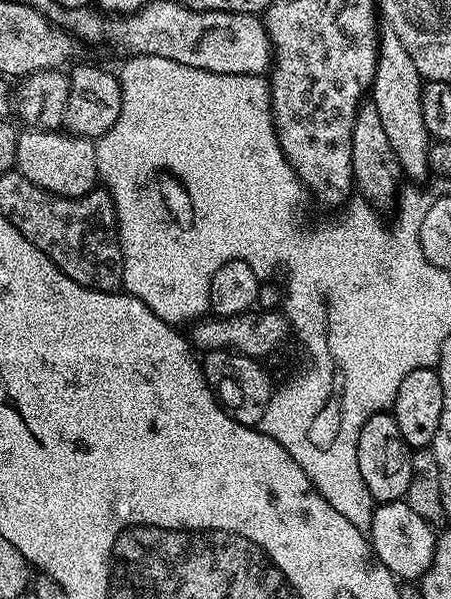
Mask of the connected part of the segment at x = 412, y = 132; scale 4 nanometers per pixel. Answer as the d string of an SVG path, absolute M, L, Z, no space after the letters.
M389 26L383 27L378 37L372 102L376 106L376 114L380 114L380 123L388 133L388 143L396 154L401 175L407 176L410 182L422 182L425 176L431 175L428 154L432 141L428 126L424 126L424 110L420 107L423 83L422 75L416 70L416 62L412 62L396 30Z

